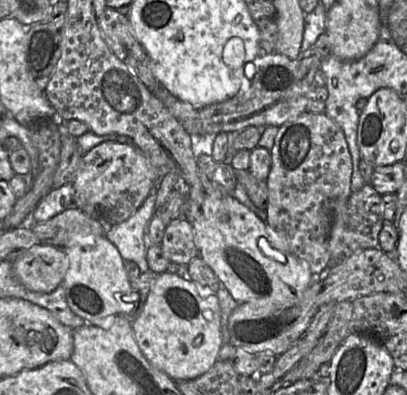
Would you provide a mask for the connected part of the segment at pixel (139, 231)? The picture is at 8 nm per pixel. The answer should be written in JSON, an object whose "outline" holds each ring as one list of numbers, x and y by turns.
{"outline":[[156,187,129,219,113,226,105,224,105,237,116,246,125,261,135,262,142,273,151,271,146,259,150,247,147,226,155,214,155,201]]}

